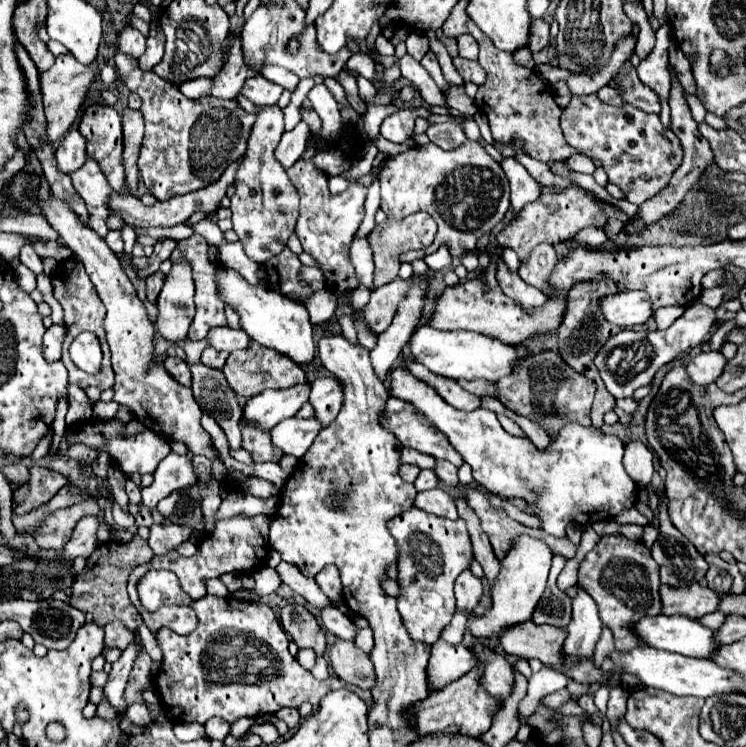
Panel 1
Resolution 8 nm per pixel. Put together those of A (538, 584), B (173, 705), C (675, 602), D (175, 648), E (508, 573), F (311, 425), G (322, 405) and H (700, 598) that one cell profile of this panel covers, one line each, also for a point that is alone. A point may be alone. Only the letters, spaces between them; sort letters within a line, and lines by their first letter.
A E
B D
C H
F
G

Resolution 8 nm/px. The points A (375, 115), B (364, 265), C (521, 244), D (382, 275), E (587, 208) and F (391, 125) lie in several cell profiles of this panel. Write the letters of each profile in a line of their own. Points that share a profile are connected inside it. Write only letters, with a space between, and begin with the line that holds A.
A
B
C E
D
F

